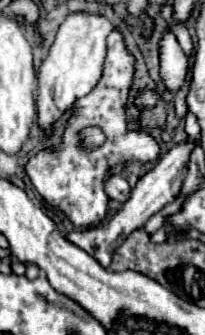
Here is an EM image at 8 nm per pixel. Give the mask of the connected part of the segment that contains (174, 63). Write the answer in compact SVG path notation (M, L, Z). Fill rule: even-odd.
M168 32L160 40L160 76L166 84L166 88L178 90L186 80L186 72L188 72L186 54L182 52L176 36L172 32Z

